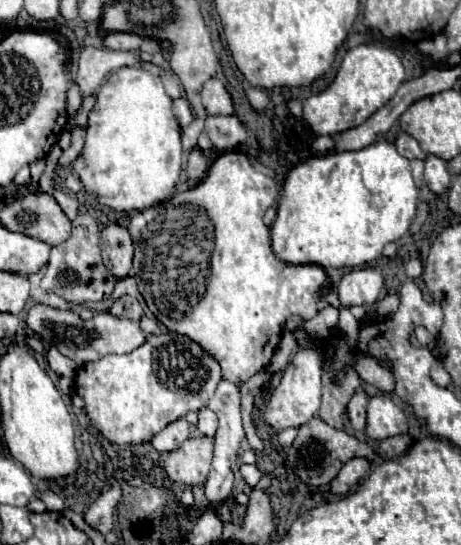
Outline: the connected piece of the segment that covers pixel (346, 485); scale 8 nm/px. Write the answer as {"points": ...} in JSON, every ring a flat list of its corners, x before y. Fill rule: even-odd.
{"points":[[351,458,349,462,345,462,345,466,337,474,337,478,333,478,331,492,333,494,347,494,351,486,355,486,361,478,365,478,369,474,369,470,371,470,369,460,365,460,365,458]]}

